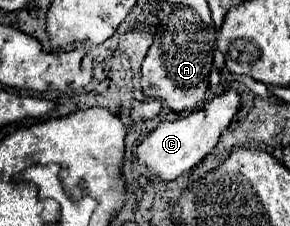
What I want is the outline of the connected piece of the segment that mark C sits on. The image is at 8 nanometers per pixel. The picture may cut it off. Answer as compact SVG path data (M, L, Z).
M227 88L223 94L213 96L201 110L195 110L187 116L181 116L173 122L161 122L139 146L137 146L137 156L139 162L149 166L157 176L163 180L175 180L183 172L191 170L197 166L219 142L223 130L231 124L233 116L241 108L241 98L233 88Z

